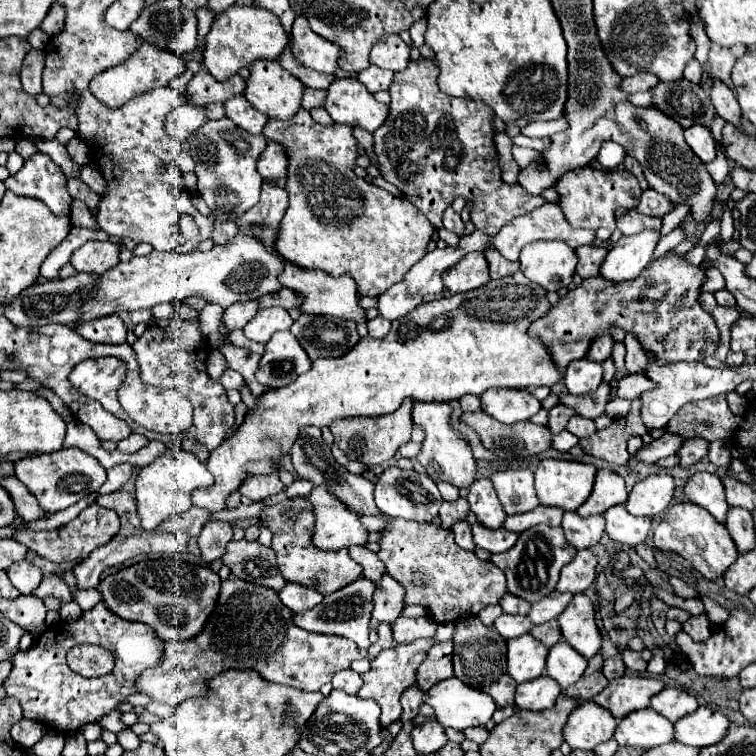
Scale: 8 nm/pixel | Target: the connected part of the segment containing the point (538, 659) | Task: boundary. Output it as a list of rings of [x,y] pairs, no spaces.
[[[532,635],[514,637],[508,641],[508,673],[514,681],[522,683],[544,673],[548,649]]]

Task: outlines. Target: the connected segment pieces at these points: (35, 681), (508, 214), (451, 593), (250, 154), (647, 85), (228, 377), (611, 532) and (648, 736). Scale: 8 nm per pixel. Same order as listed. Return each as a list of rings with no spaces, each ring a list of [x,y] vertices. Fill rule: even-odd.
[[[98,603],[90,611],[74,623],[54,623],[50,625],[28,651],[18,651],[14,657],[14,667],[8,679],[4,681],[4,689],[10,697],[16,697],[22,705],[24,717],[38,721],[48,729],[56,731],[78,731],[86,723],[98,721],[102,715],[116,709],[118,703],[124,701],[130,693],[134,693],[136,677],[152,667],[158,665],[164,653],[164,645],[156,637],[154,629],[144,623],[132,623],[116,617],[110,613],[104,603]],[[80,643],[90,643],[104,647],[116,657],[116,665],[108,675],[98,679],[84,679],[82,675],[74,673],[66,663],[66,653]]]
[[[426,57],[410,63],[394,75],[390,85],[390,111],[380,129],[374,131],[376,163],[382,177],[396,185],[428,221],[440,229],[442,213],[456,197],[472,203],[476,229],[494,237],[518,215],[542,207],[542,195],[530,195],[518,183],[504,183],[494,147],[494,113],[482,101],[448,97],[438,89],[438,65]]]
[[[404,519],[402,525],[386,525],[386,529],[380,531],[380,533],[382,533],[382,537],[380,537],[380,541],[378,541],[378,545],[380,545],[378,557],[380,557],[380,561],[386,565],[386,571],[406,589],[404,603],[406,603],[406,605],[422,605],[422,607],[426,607],[426,609],[428,609],[428,615],[430,615],[436,623],[450,623],[450,621],[458,621],[458,619],[464,619],[464,617],[474,617],[474,615],[478,615],[484,607],[488,607],[488,605],[498,605],[498,601],[500,601],[502,595],[506,593],[506,577],[504,577],[504,573],[502,573],[498,567],[494,567],[490,561],[480,561],[472,551],[460,549],[460,547],[454,543],[452,531],[446,531],[446,529],[442,529],[440,525],[436,525],[436,523],[416,523],[416,521],[406,521],[406,519]]]
[[[228,117],[208,121],[188,137],[188,151],[196,163],[194,173],[198,177],[198,191],[212,209],[216,221],[236,221],[258,203],[264,179],[256,171],[256,161],[266,143],[264,135],[244,133],[244,129],[236,127]]]
[[[636,73],[632,77],[626,77],[622,79],[622,85],[620,89],[624,93],[634,93],[634,91],[650,91],[654,87],[654,83],[658,83],[658,79],[654,75],[648,75],[648,73]]]
[[[226,367],[224,373],[222,373],[222,377],[220,377],[220,383],[222,383],[224,389],[240,389],[242,383],[244,383],[244,379],[240,377],[240,373],[236,373],[234,369]]]
[[[616,505],[604,513],[606,519],[606,533],[612,541],[622,545],[636,547],[644,543],[650,531],[650,517],[634,517],[630,515],[624,505]]]
[[[638,709],[634,713],[628,713],[624,721],[618,723],[614,739],[618,745],[630,745],[630,747],[658,747],[674,739],[672,723],[656,713],[654,709]]]

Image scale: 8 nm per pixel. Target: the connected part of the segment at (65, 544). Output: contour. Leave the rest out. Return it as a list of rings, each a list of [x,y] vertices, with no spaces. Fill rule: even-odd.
[[[96,503],[88,505],[84,511],[80,511],[80,515],[70,521],[68,525],[60,527],[60,529],[52,529],[52,531],[32,531],[26,529],[22,525],[22,517],[16,519],[16,523],[10,525],[14,529],[14,539],[22,545],[26,545],[30,551],[36,551],[38,555],[46,557],[48,561],[54,563],[62,563],[62,561],[76,561],[76,559],[86,559],[90,555],[90,551],[94,551],[96,547],[108,543],[120,529],[120,519],[112,509],[104,509]]]

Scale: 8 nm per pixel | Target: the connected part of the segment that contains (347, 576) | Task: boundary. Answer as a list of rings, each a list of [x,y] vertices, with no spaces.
[[[296,497],[290,501],[278,503],[274,507],[268,507],[260,515],[260,519],[266,521],[272,529],[272,535],[274,535],[272,549],[276,551],[278,569],[286,581],[312,587],[322,595],[330,595],[362,577],[362,567],[350,559],[346,549],[320,551],[312,543],[308,543],[312,535],[312,509],[306,497]]]

